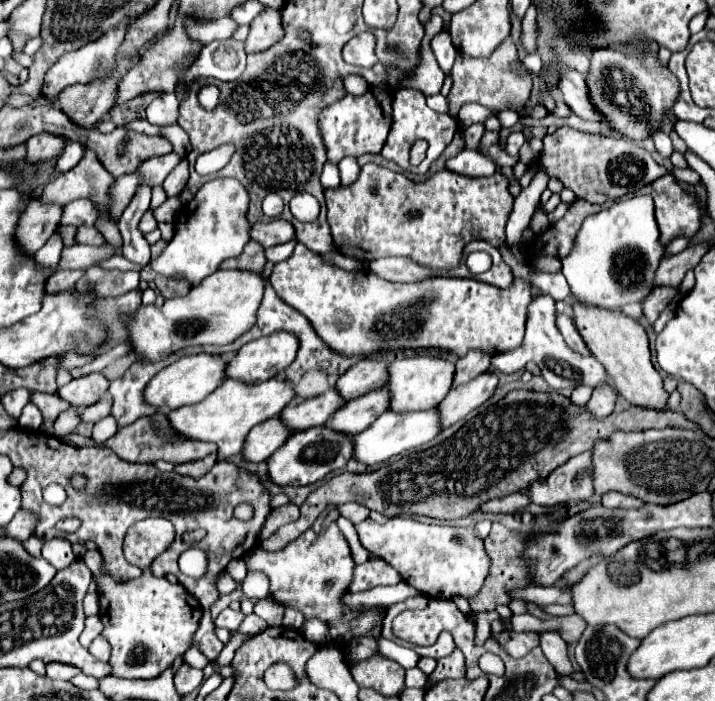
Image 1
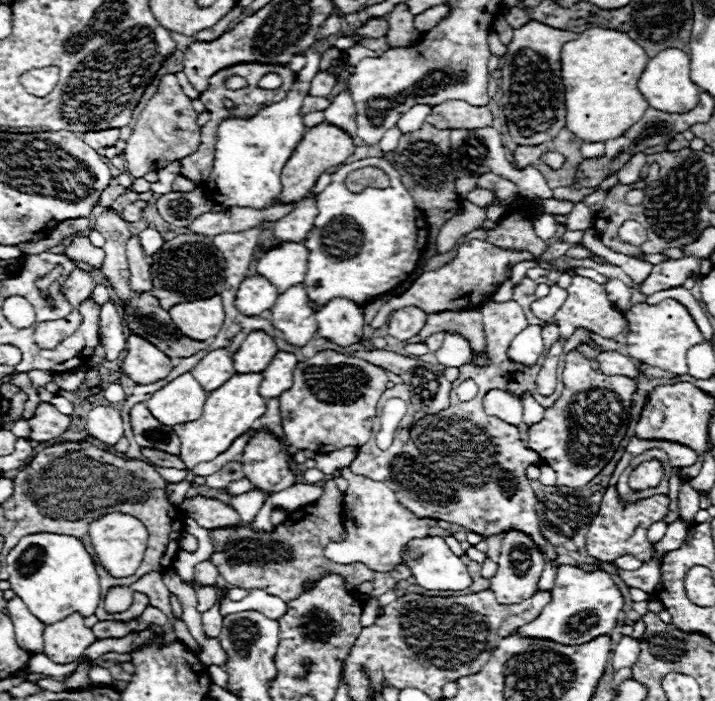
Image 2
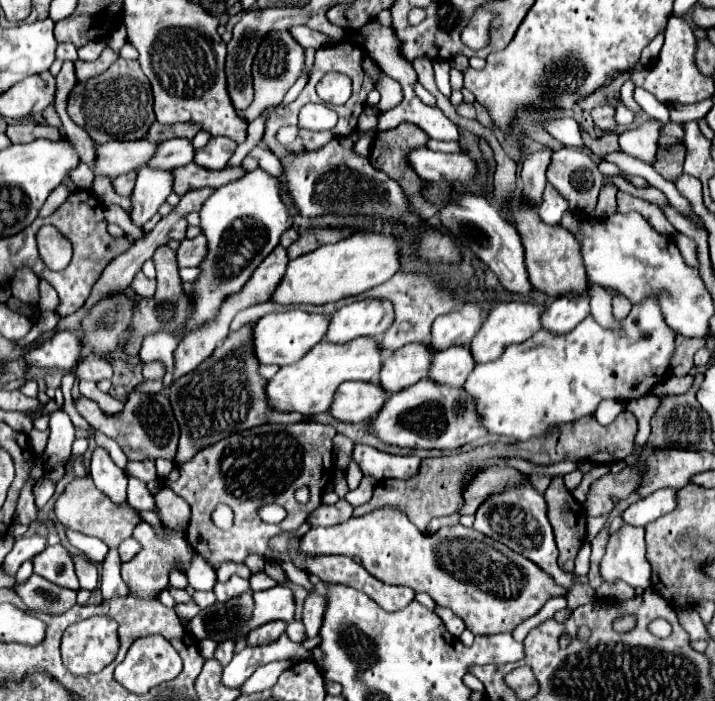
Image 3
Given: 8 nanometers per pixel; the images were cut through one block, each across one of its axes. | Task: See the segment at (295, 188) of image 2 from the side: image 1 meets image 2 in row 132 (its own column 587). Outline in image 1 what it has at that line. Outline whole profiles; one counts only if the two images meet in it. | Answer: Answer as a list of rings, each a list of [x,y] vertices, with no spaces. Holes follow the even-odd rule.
[[[580,302],[572,304],[572,316],[576,330],[590,348],[592,356],[604,366],[604,370],[614,382],[614,388],[626,402],[644,408],[666,408],[668,392],[662,386],[660,374],[652,366],[646,330],[634,318],[626,316],[620,310],[586,306]]]

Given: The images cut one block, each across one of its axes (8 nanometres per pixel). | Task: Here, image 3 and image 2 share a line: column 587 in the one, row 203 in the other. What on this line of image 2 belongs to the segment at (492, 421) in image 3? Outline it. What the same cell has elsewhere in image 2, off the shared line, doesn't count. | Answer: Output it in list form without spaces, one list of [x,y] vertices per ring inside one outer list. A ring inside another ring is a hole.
[[[362,158],[340,166],[340,170],[332,174],[332,184],[318,194],[318,210],[320,214],[316,216],[314,228],[304,242],[310,250],[304,284],[316,308],[336,296],[366,304],[400,286],[416,270],[428,240],[428,222],[410,192],[402,186],[394,164],[386,158]],[[364,166],[382,168],[390,176],[390,186],[364,188],[358,194],[350,192],[344,184],[348,172]],[[336,190],[342,190],[340,194],[344,196],[336,198]]]

